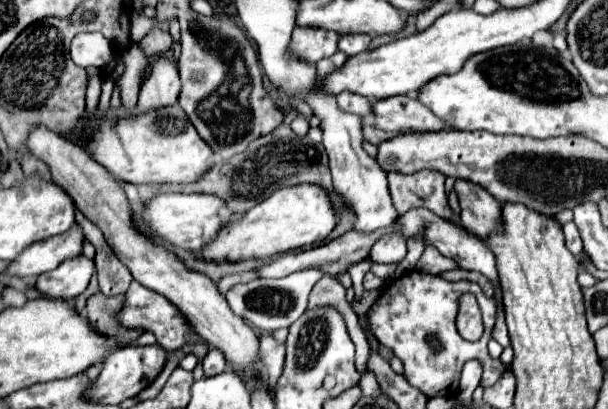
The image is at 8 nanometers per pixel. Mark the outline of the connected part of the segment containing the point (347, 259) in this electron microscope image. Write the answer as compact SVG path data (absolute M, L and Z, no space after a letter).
M380 229L378 233L354 233L354 231L348 231L344 233L342 237L338 239L332 239L330 243L324 243L320 247L314 247L310 251L300 251L300 253L284 253L282 257L276 257L276 261L270 261L268 265L256 269L260 277L272 277L272 279L278 279L278 277L286 277L294 271L302 271L302 269L310 269L310 267L320 267L326 275L338 275L338 273L344 273L348 269L348 265L356 263L356 261L362 261L370 255L370 249L374 245L374 241L386 233L388 229Z

